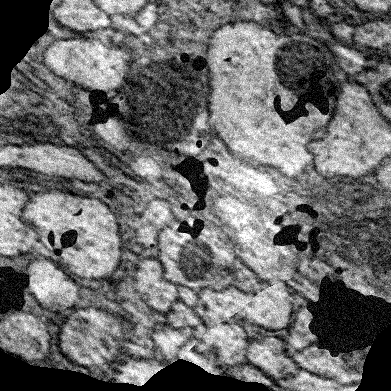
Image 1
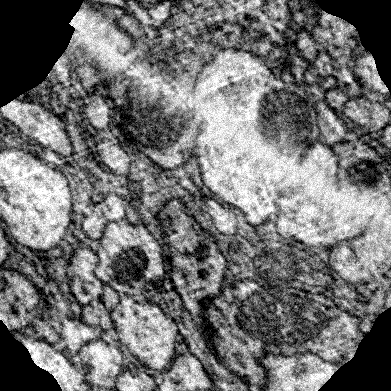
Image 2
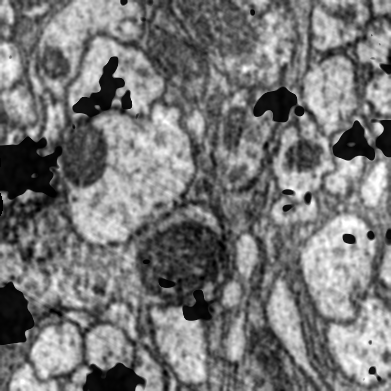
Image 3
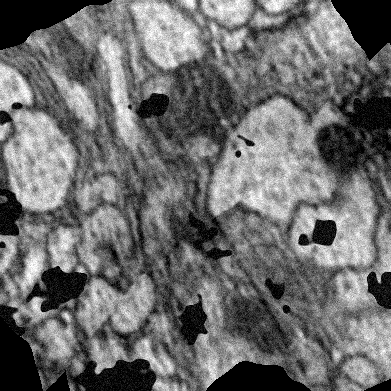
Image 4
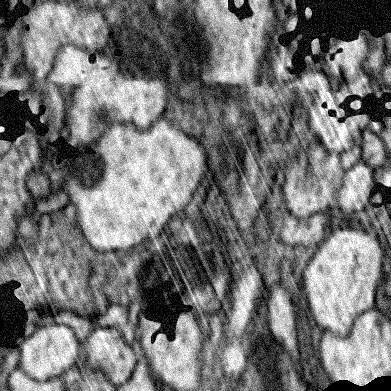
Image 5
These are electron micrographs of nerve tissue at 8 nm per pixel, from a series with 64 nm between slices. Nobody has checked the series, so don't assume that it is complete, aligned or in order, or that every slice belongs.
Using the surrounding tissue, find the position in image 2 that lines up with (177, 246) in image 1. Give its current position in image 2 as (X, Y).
(118, 247)

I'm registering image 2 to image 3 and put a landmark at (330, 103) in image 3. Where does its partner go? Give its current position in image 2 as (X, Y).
(140, 321)

